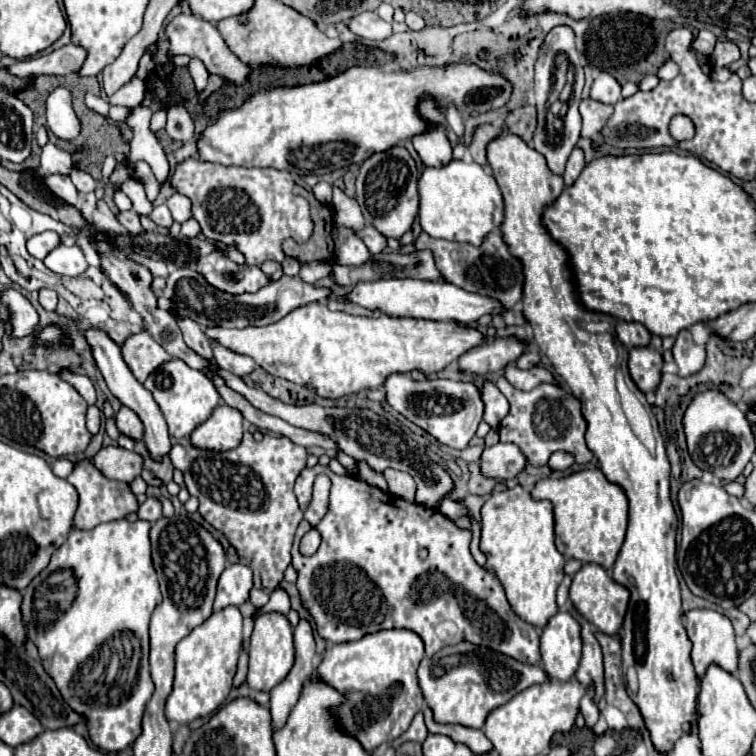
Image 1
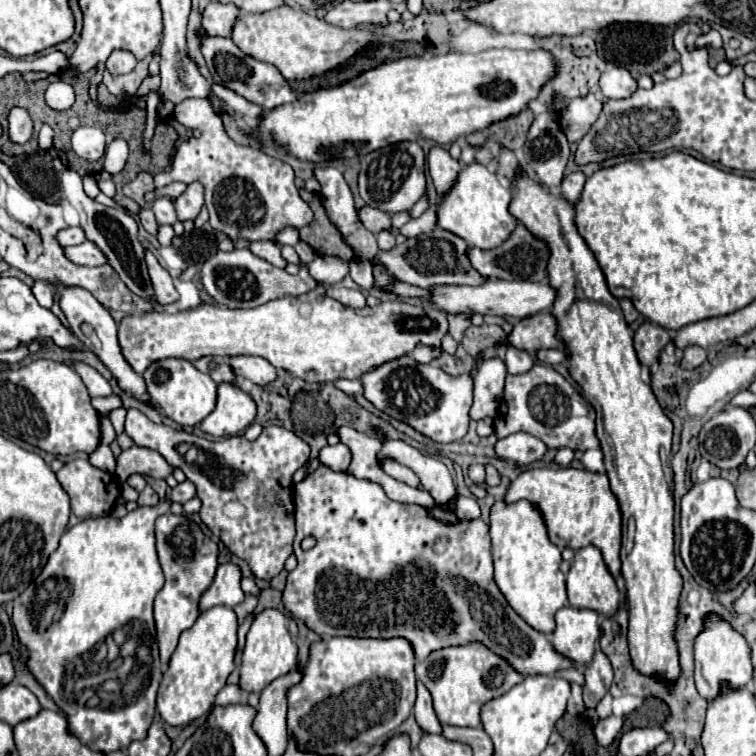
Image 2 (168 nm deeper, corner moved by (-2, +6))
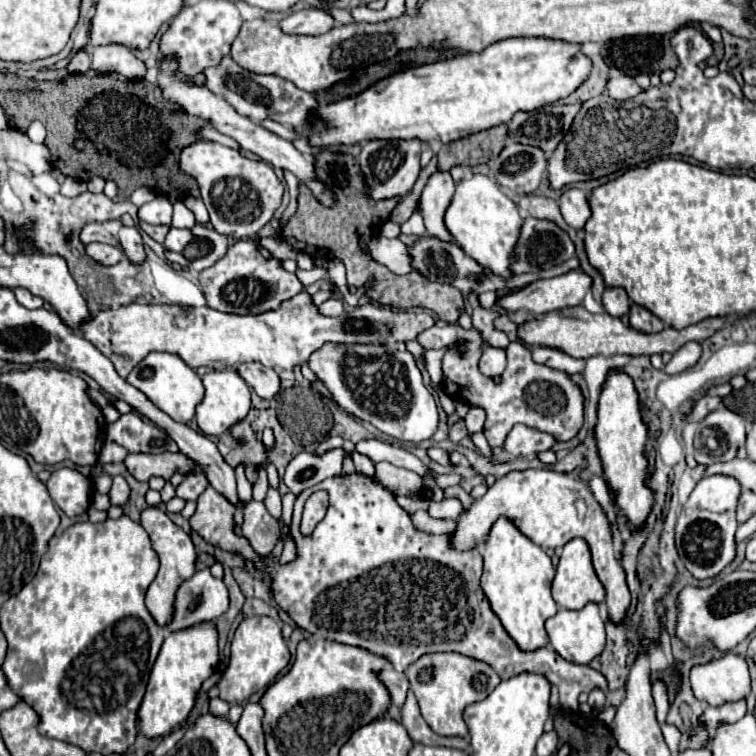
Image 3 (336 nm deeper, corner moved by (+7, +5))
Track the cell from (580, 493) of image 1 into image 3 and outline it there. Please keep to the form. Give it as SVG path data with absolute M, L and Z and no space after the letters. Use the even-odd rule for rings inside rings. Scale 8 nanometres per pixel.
M553 470L509 472L505 478L497 480L483 498L473 500L473 504L463 510L463 514L457 518L457 528L449 532L449 546L455 550L473 550L481 546L487 540L489 530L495 524L495 520L501 516L509 518L529 540L533 540L537 546L545 550L547 548L559 550L571 538L577 538L577 536L585 538L593 554L595 572L607 590L605 604L607 604L609 622L613 624L623 622L627 608L631 604L631 592L627 588L621 560L615 558L611 524L587 484L583 484L581 480L575 480L569 474L559 474ZM581 504L585 504L585 512L579 508Z

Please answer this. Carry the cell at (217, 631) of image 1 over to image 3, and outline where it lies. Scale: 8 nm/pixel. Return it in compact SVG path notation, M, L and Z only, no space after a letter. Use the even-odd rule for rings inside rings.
M211 622L207 626L193 626L191 630L179 630L163 640L161 654L157 656L145 696L137 710L137 726L147 738L161 738L171 734L191 712L201 684L213 674L213 666L219 662L217 630Z

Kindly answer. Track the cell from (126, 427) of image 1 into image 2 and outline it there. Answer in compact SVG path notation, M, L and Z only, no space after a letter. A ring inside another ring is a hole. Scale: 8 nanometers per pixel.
M128 409L124 431L138 447L158 451L172 467L184 471L186 479L196 485L202 501L202 521L234 555L250 563L258 579L270 581L284 569L294 541L292 475L310 457L310 445L304 439L272 425L256 441L248 441L244 435L210 441L180 427L156 425L138 409Z

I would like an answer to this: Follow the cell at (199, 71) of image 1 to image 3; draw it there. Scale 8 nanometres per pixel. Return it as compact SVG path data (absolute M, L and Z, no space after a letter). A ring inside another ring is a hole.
M197 142L187 146L181 154L181 170L191 174L201 190L201 200L209 210L211 224L219 234L241 238L253 238L275 214L281 204L283 186L277 180L273 168L265 162L255 162L215 142Z

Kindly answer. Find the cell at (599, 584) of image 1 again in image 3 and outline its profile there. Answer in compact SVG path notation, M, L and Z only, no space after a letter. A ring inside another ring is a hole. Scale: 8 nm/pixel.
M583 538L569 540L561 552L553 580L553 600L567 610L579 610L587 602L605 600L603 584L591 564L589 544Z

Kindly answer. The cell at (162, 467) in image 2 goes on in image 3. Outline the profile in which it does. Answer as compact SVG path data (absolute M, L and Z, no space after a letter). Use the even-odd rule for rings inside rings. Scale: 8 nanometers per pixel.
M183 452L127 454L125 466L141 482L147 482L151 476L161 476L169 480L175 472L187 476L191 470L197 470L197 462Z

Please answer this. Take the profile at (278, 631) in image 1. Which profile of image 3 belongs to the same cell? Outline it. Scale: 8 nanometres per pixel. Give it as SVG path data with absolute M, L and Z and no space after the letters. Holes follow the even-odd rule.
M245 616L233 634L229 666L217 682L219 698L229 704L245 704L251 694L267 688L287 664L289 650L281 636L279 622L269 616Z

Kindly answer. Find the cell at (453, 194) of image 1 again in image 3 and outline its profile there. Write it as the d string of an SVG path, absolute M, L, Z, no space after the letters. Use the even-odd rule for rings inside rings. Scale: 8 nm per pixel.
M473 174L469 180L461 180L457 184L451 206L445 214L445 226L463 248L463 252L489 268L495 276L511 278L511 264L517 260L515 246L519 240L523 218L511 198L507 198L501 188L483 174Z

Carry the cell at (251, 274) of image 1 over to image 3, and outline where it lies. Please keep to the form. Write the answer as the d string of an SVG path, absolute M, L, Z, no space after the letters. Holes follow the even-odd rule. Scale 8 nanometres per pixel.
M249 240L235 242L227 250L225 258L215 262L211 268L201 270L199 282L207 298L207 306L229 314L263 314L277 310L281 302L303 290L303 284L295 274L287 272L277 258L265 258L259 252L259 246Z

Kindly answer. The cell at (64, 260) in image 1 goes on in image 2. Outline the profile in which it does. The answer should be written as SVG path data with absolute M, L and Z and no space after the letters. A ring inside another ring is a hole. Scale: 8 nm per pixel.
M84 241L80 245L72 245L72 247L64 247L64 255L68 261L76 263L76 265L84 265L84 267L94 267L94 265L104 265L104 253L100 253L100 249L96 245L92 245L92 241Z

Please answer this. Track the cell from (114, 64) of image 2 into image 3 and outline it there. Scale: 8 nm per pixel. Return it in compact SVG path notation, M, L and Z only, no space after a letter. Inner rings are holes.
M105 44L91 48L93 70L99 74L119 72L129 80L141 80L145 76L145 64L123 44Z

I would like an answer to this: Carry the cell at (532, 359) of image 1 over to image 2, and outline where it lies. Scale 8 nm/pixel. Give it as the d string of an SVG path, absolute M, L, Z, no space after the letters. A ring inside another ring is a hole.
M542 349L536 353L538 361L542 363L548 363L548 365L556 365L556 363L562 363L566 357L564 357L564 351L560 349Z

